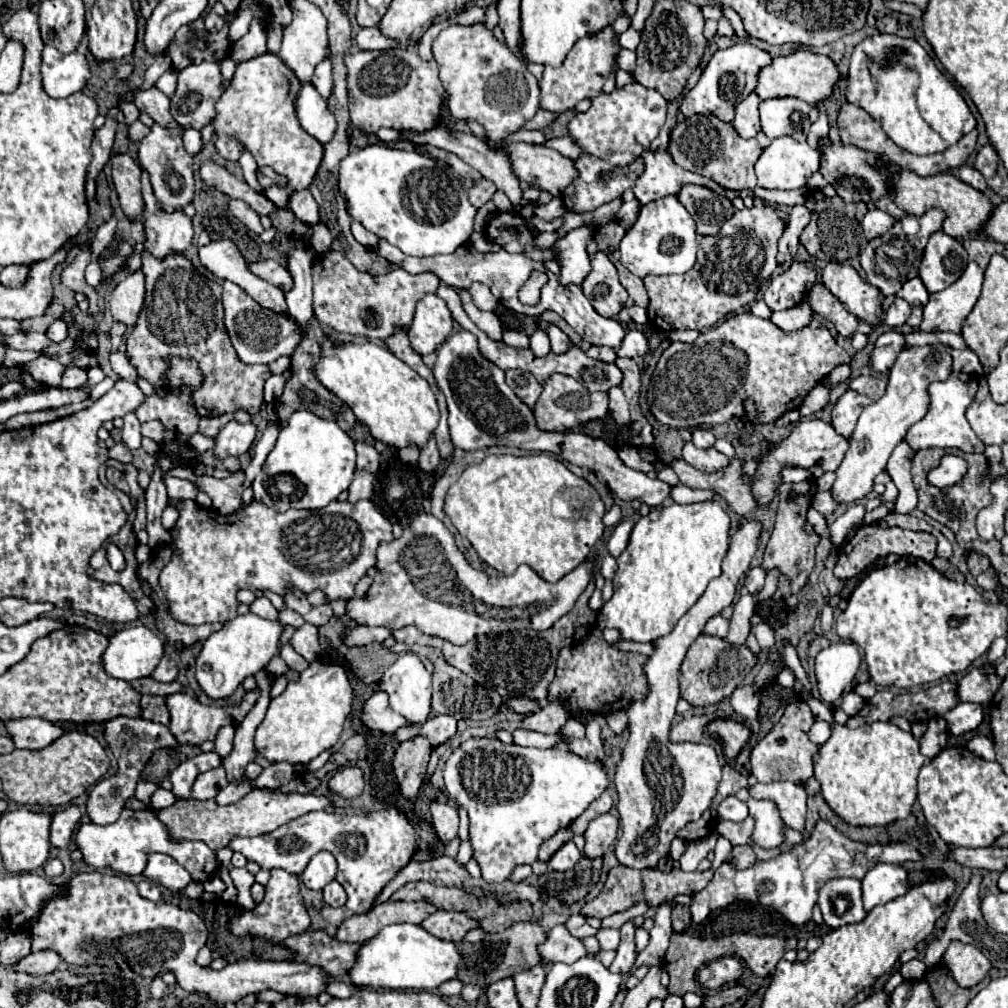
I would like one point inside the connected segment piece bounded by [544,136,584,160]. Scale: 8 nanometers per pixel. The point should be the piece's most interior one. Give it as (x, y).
(565, 145)

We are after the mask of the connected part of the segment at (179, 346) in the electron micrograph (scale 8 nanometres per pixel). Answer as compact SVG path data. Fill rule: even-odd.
M148 250L142 252L142 272L146 276L146 304L140 312L138 324L126 338L126 356L138 370L140 378L146 378L154 386L166 386L166 358L190 358L196 360L202 370L202 384L190 392L192 404L198 416L222 416L236 410L256 414L264 402L262 388L270 376L268 366L242 364L226 336L224 310L220 284L206 280L194 280L196 270L184 256L166 256L166 260L154 260Z

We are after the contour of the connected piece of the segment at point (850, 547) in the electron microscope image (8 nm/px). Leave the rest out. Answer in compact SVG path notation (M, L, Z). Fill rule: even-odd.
M862 524L856 530L856 536L844 548L838 550L834 576L840 580L854 578L864 568L868 568L876 558L886 558L892 552L898 556L914 556L914 558L922 558L930 562L936 556L936 540L934 536L926 532L914 532L914 530L904 530L904 528L878 528L878 524Z

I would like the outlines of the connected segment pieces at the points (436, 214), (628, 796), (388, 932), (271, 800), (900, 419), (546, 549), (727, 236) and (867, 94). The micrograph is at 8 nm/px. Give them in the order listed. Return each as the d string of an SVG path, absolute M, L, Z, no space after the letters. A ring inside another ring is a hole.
M382 144L354 150L340 164L338 188L346 200L346 210L354 220L358 220L368 232L376 234L378 238L388 240L408 256L450 254L458 246L462 246L474 232L472 226L476 210L470 204L460 180L450 172L450 168L446 168L446 164L418 152L386 148Z
M752 520L740 524L738 530L730 536L730 548L722 560L722 574L714 578L702 598L680 618L676 628L656 640L656 652L644 664L648 676L648 696L644 702L634 702L626 708L629 724L629 738L622 758L616 764L614 784L618 790L618 812L622 824L622 836L616 842L616 858L620 864L630 868L656 868L658 860L668 856L670 842L676 832L688 822L698 820L702 812L710 806L716 796L716 788L722 776L718 756L712 746L706 744L672 744L668 740L670 722L676 714L678 692L678 672L680 664L690 648L690 644L702 634L704 624L728 608L734 600L736 586L740 576L746 574L750 560L758 550L762 524Z
M390 924L384 926L374 938L360 944L356 962L348 970L352 986L392 988L392 990L436 990L442 982L456 976L456 968L462 962L454 942L444 942L430 936L424 928L414 924Z
M252 790L244 798L240 798L234 804L220 806L216 800L178 800L170 808L152 810L154 816L168 826L172 840L202 840L210 846L212 852L218 852L220 848L228 846L232 838L236 836L260 836L268 834L290 820L304 816L314 810L326 810L330 806L326 796L314 796L314 794L284 794L284 792L264 792L264 790Z
M914 346L900 352L896 364L888 376L886 394L866 406L858 418L858 426L850 438L850 448L836 470L836 480L832 484L832 498L838 504L856 502L872 492L874 478L886 468L892 450L904 440L908 428L922 420L928 408L926 388L934 380L946 380L952 372L952 356L946 346Z
M548 454L488 456L480 464L468 466L458 482L450 486L444 510L456 530L468 538L488 566L504 574L514 574L520 564L528 564L546 582L558 582L590 554L602 538L602 516L606 512L596 488Z
M744 208L742 212L734 212L726 224L722 224L720 232L714 236L700 236L698 240L698 258L696 264L680 276L646 276L644 284L650 296L648 306L648 320L662 330L680 330L680 328L710 328L730 312L750 304L756 300L758 290L762 284L772 276L776 270L776 252L778 252L778 240L784 232L784 222L772 208Z
M892 34L870 36L854 48L854 54L850 60L850 72L848 72L846 98L848 98L848 102L864 108L876 122L880 122L884 132L900 148L914 152L914 154L944 152L946 148L956 144L964 134L968 134L976 126L976 120L974 120L968 104L958 94L958 90L950 84L950 80L936 68L934 60L928 56L928 52L916 40L900 38L900 36L892 36Z

